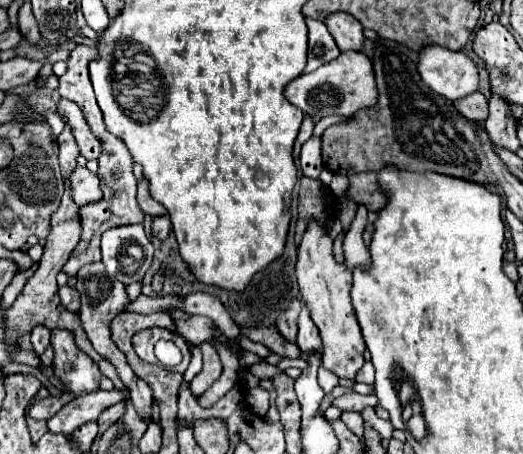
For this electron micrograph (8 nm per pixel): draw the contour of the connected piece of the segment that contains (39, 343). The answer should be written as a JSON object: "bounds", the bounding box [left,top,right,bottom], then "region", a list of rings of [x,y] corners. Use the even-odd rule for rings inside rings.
{"bounds":[31,325,51,355],"region":[[[37,325],[37,327],[33,329],[33,333],[31,333],[31,343],[33,343],[37,355],[43,355],[45,349],[49,347],[49,335],[51,335],[51,331],[49,331],[47,327],[43,327],[43,325]]]}

